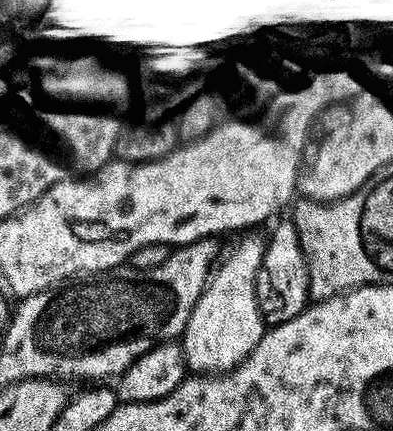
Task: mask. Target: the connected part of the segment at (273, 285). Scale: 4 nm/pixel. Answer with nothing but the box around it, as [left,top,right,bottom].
[257,223,310,325]

